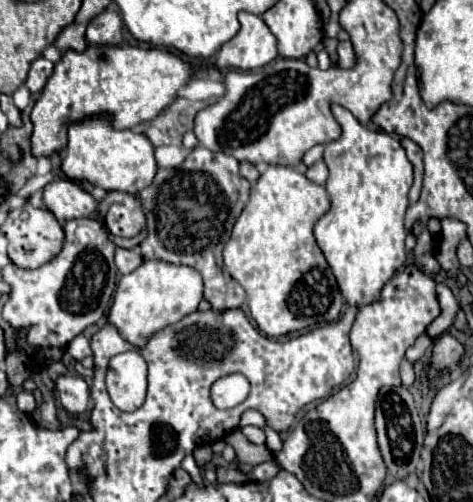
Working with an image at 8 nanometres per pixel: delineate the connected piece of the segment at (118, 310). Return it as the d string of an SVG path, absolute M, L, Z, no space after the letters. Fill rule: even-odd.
M144 261L136 271L124 275L114 293L108 321L134 345L144 343L162 327L172 325L198 309L204 297L204 281L196 269L188 265L172 265L168 261Z

